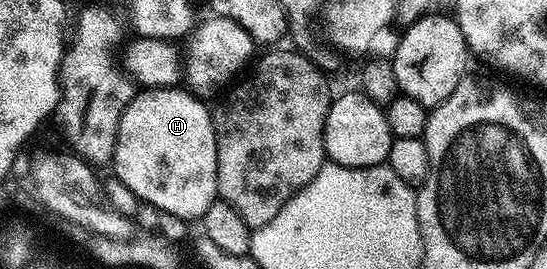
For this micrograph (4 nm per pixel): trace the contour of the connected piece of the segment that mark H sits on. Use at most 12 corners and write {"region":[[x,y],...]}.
{"region":[[142,89],[112,173],[142,203],[200,220],[218,201],[210,107]]}

